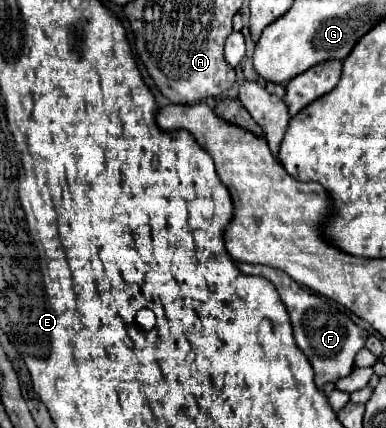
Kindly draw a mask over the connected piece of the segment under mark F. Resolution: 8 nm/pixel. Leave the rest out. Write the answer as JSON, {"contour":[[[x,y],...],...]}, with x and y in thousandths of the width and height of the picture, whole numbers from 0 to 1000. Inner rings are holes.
{"contour":[[[611,612],[611,621],[632,640],[684,645],[689,654],[699,654],[715,668],[715,678],[751,734],[767,804],[793,827],[798,846],[813,860],[813,883],[819,883],[824,907],[834,907],[845,893],[876,893],[881,883],[902,879],[917,864],[917,832],[927,827],[933,813],[943,813],[953,776],[943,766],[933,766],[927,757],[917,757],[912,743],[876,710],[845,701],[829,687],[813,687],[808,678],[798,678],[788,668],[772,668],[731,631],[715,631],[699,621],[674,621],[674,617],[632,617],[632,612]]]}

